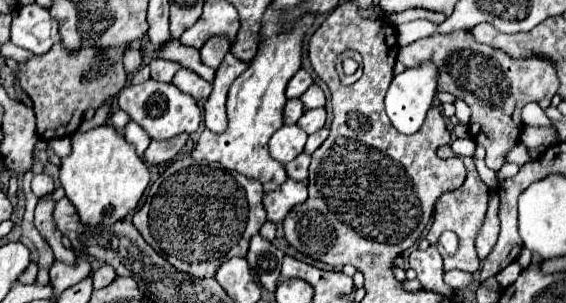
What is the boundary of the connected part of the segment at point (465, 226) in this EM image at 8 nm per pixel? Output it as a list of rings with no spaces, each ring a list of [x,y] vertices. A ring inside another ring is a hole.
[[[462,156],[462,162],[464,162],[464,166],[468,170],[466,182],[458,190],[454,190],[452,194],[444,194],[442,198],[438,198],[436,210],[434,210],[434,222],[432,222],[432,226],[430,226],[428,234],[426,234],[426,240],[432,242],[440,250],[440,254],[444,258],[444,270],[458,268],[458,270],[464,270],[464,272],[472,272],[474,274],[480,268],[480,260],[478,260],[476,248],[474,248],[474,238],[478,234],[480,224],[484,222],[484,214],[486,214],[486,206],[488,206],[488,186],[480,180],[480,176],[478,176],[478,172],[474,168],[472,158],[464,158]],[[444,230],[454,230],[458,234],[460,246],[458,246],[458,252],[452,254],[452,256],[446,254],[444,248],[442,248],[442,244],[438,242],[438,238],[440,238],[440,234]]]

